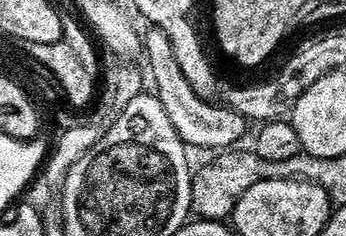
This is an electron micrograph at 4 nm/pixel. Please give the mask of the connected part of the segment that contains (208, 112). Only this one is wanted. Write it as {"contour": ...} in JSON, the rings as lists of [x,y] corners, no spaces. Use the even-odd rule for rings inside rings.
{"contour":[[[152,27],[143,34],[144,52],[146,54],[146,62],[152,68],[152,81],[156,84],[154,89],[155,96],[159,97],[162,107],[166,111],[166,115],[170,115],[170,123],[174,123],[174,131],[178,131],[180,140],[184,142],[185,146],[196,149],[220,149],[216,151],[228,151],[236,145],[244,137],[244,132],[250,127],[249,122],[245,118],[236,113],[234,110],[225,107],[220,103],[207,103],[200,99],[192,92],[190,83],[186,81],[182,70],[178,67],[178,62],[174,59],[174,50],[170,45],[170,39],[163,34],[158,28]]]}

